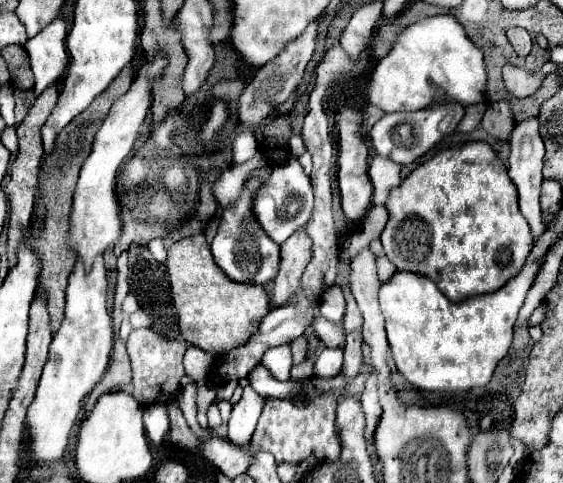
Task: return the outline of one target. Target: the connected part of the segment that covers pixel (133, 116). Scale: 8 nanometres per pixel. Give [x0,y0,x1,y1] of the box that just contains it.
[71,51,167,269]

